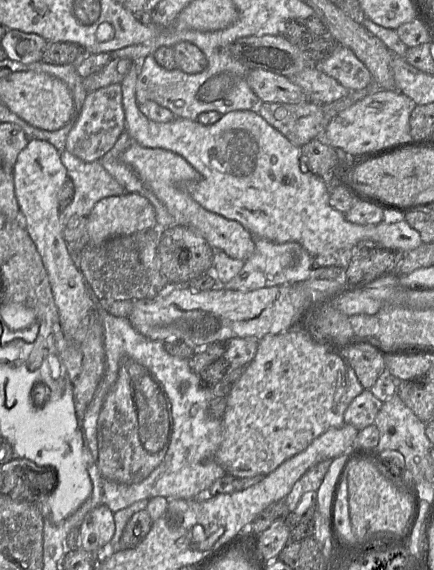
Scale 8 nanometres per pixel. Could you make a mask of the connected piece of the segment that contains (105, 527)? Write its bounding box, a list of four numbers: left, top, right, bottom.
[78,504,115,553]

